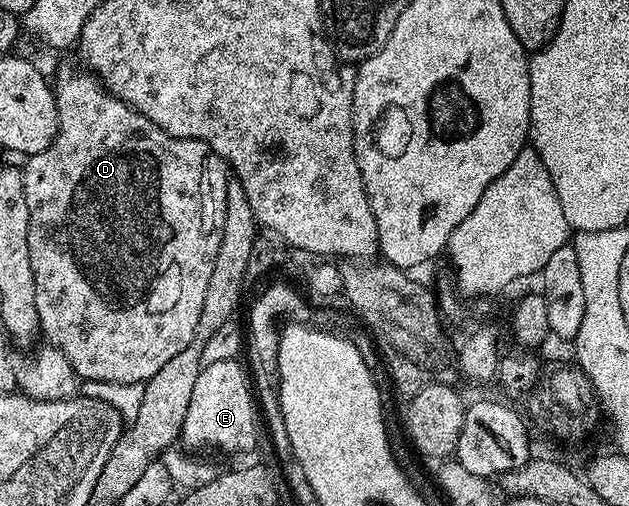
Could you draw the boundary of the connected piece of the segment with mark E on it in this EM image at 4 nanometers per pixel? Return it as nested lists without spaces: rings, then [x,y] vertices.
[[[240,360],[211,363],[202,368],[191,404],[187,406],[187,419],[179,438],[186,450],[222,449],[225,453],[245,453],[257,445],[259,405],[253,402],[253,389],[249,386],[249,373]]]

